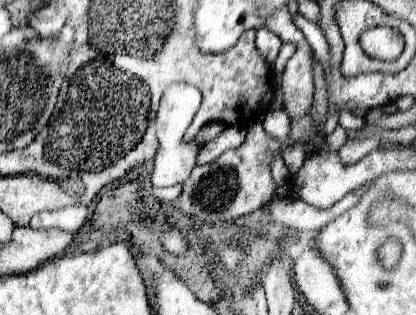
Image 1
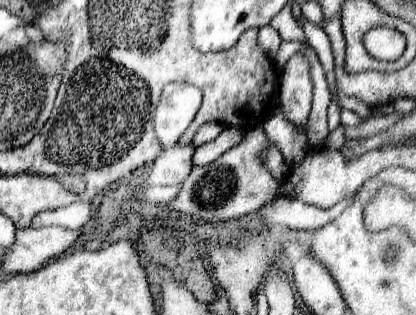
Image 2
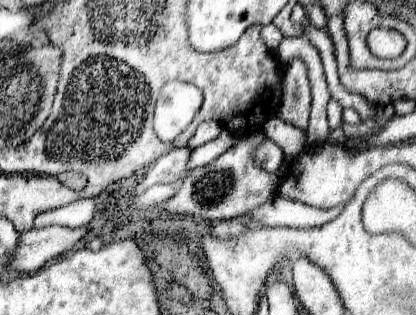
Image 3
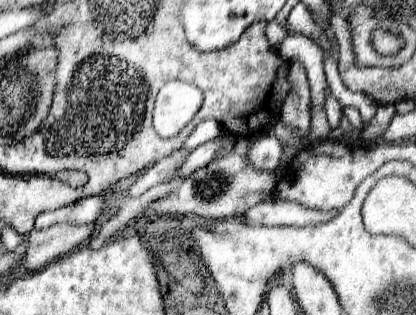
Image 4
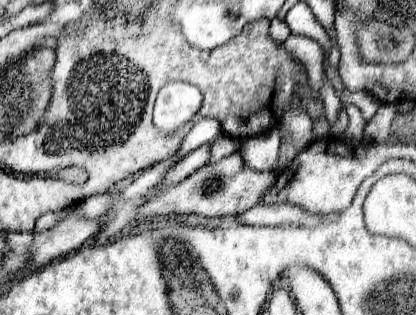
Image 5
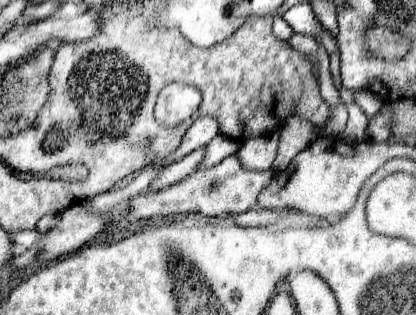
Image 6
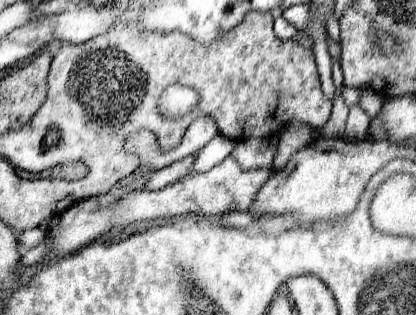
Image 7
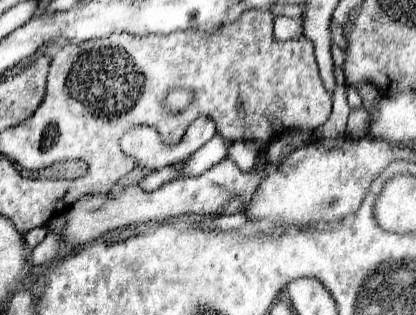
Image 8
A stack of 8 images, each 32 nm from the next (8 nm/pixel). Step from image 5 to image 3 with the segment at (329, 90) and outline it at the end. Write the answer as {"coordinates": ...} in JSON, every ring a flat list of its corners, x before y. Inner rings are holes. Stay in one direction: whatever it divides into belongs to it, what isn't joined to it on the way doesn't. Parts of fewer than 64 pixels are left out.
{"coordinates":[[334,98,328,102,328,122,330,122,330,130,342,124,342,106]]}

